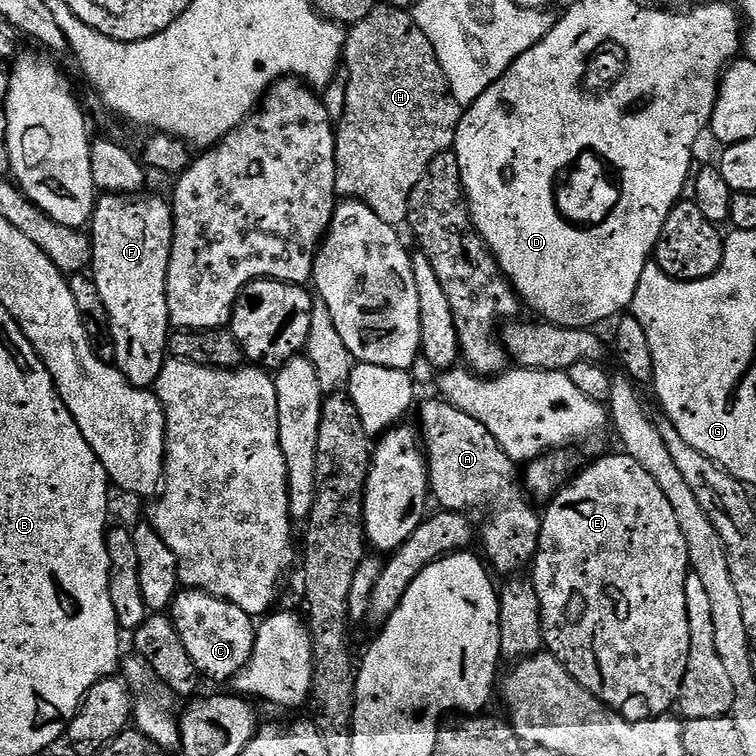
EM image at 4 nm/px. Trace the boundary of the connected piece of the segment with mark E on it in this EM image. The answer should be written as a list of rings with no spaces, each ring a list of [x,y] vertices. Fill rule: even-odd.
[[[617,454],[617,456],[604,456],[601,460],[594,461],[585,472],[580,472],[576,477],[575,476],[576,473],[559,489],[559,491],[557,491],[556,495],[553,496],[551,500],[547,501],[545,508],[548,509],[543,509],[542,519],[540,521],[540,541],[538,542],[535,561],[530,568],[530,579],[534,587],[536,587],[538,602],[540,603],[542,626],[544,627],[544,642],[547,651],[558,658],[560,665],[562,665],[562,667],[566,669],[591,696],[596,696],[601,702],[611,706],[613,709],[623,709],[622,706],[627,700],[640,699],[641,702],[649,708],[649,713],[671,713],[680,694],[680,681],[684,679],[684,675],[686,674],[688,655],[690,654],[690,622],[688,621],[688,615],[686,614],[686,578],[690,575],[690,565],[688,562],[688,551],[686,550],[686,538],[682,538],[682,529],[678,526],[678,518],[674,514],[670,502],[666,502],[666,494],[662,494],[662,489],[658,487],[658,482],[654,482],[654,478],[650,474],[646,474],[646,470],[642,470],[642,466],[638,466],[638,462],[634,462],[634,458],[630,458],[623,454]]]

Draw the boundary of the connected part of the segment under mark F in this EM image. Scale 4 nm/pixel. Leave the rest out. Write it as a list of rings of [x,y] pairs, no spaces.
[[[104,194],[96,201],[90,221],[92,262],[90,275],[106,302],[116,358],[114,367],[136,388],[151,389],[166,363],[170,325],[168,322],[168,267],[172,253],[172,205],[160,196]]]

